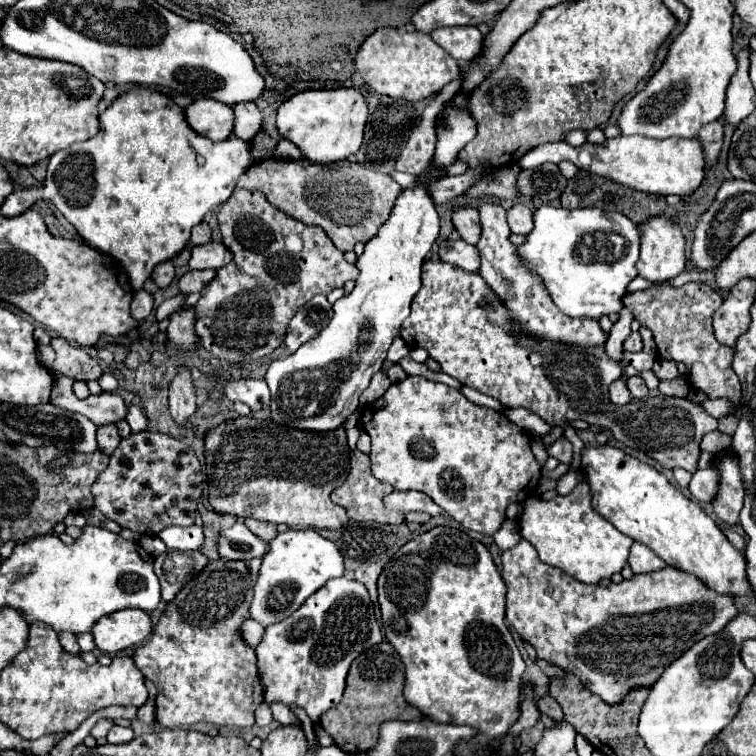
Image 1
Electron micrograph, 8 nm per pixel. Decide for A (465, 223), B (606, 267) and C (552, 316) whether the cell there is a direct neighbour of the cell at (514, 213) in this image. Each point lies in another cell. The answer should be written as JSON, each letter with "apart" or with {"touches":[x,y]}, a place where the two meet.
{"A":"apart","B":{"touches":[532,222]},"C":{"touches":[507,222]}}

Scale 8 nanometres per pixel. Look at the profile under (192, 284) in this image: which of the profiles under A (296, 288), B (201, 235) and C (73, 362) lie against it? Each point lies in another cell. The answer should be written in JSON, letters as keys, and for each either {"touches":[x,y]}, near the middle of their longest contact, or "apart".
{"A":{"touches":[208,283]},"B":"apart","C":"apart"}

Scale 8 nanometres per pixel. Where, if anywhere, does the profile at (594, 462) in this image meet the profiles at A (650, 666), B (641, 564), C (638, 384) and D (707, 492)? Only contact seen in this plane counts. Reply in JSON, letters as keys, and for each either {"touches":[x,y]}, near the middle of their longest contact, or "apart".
{"A":{"touches":[701,579]},"B":{"touches":[652,550]},"C":"apart","D":{"touches":[692,498]}}

